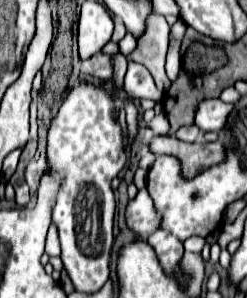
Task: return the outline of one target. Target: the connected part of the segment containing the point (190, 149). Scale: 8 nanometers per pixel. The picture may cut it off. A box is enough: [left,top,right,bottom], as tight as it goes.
[150,136,226,176]

